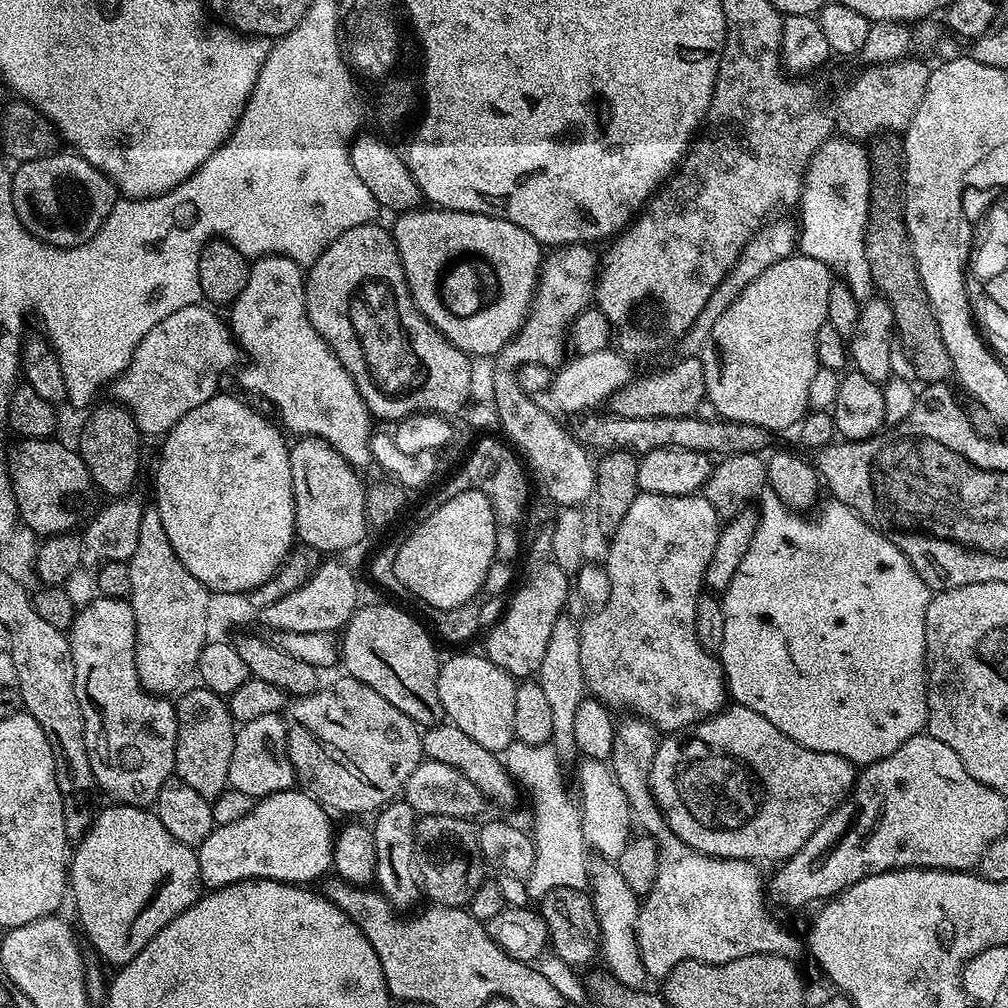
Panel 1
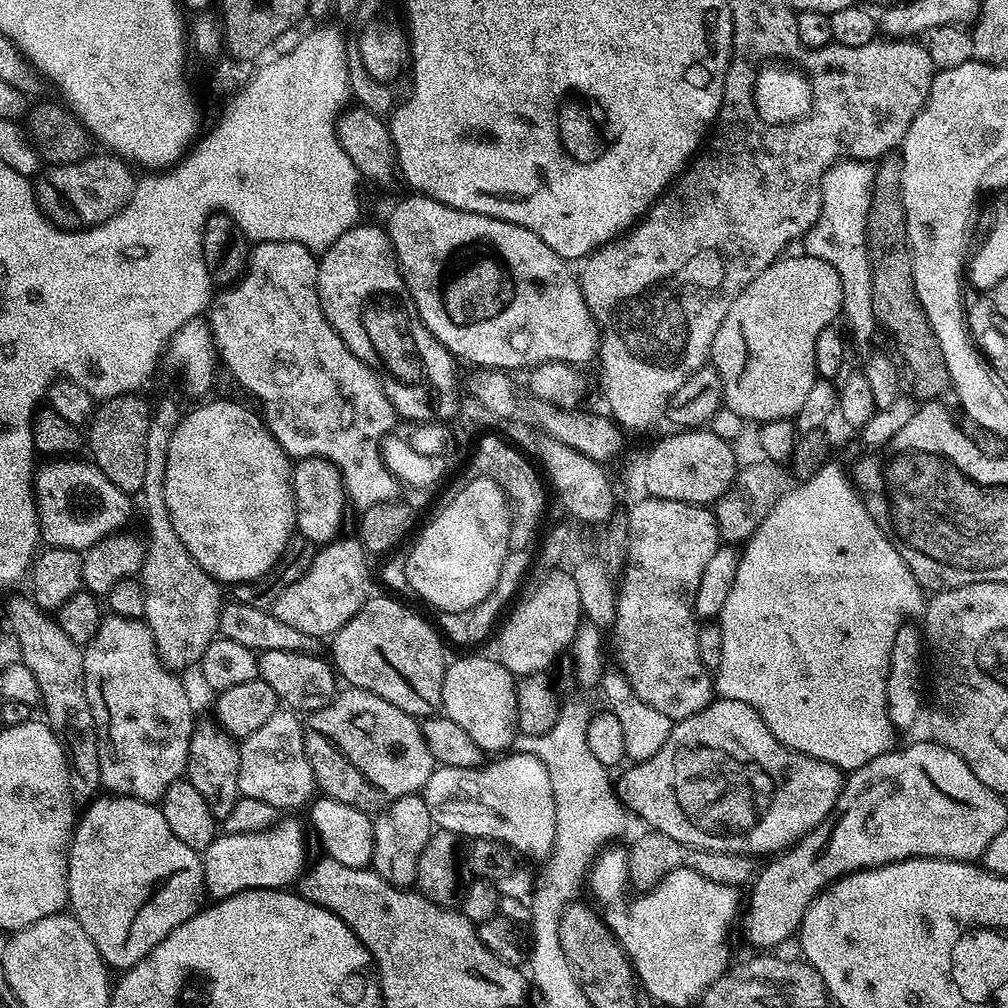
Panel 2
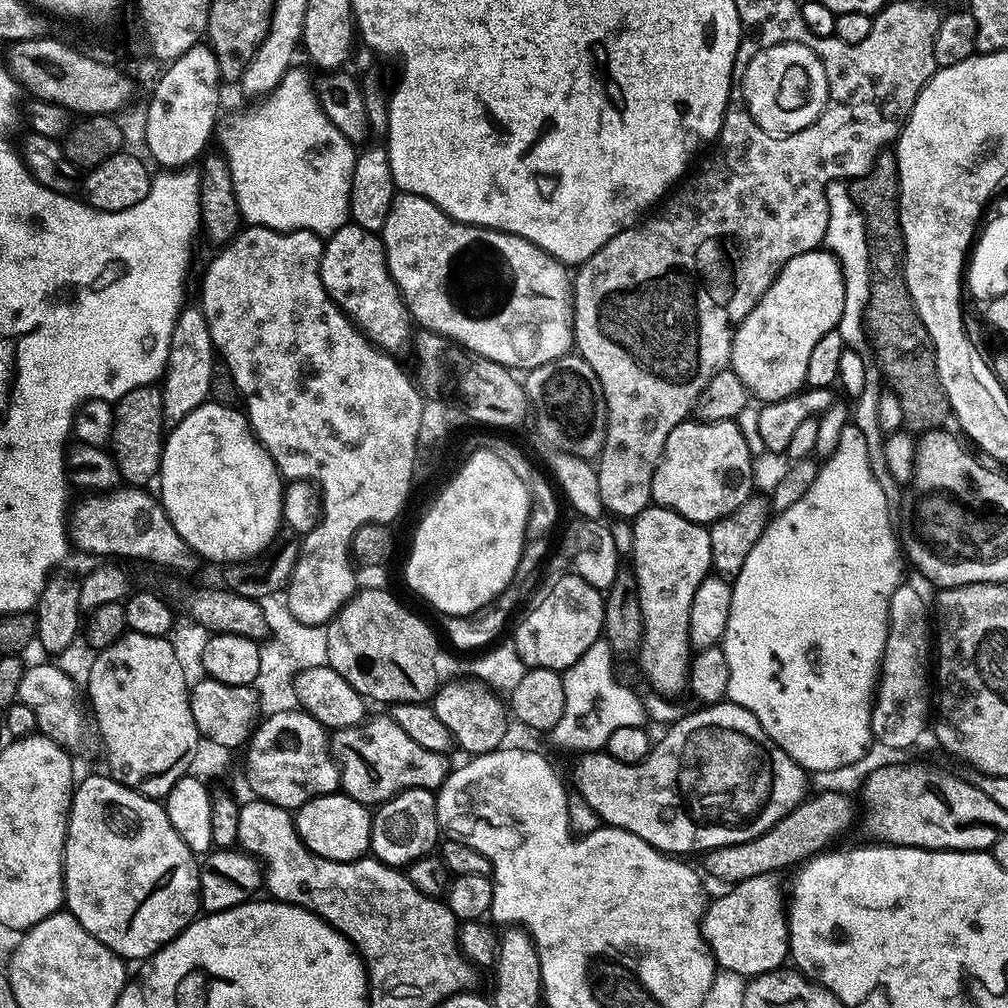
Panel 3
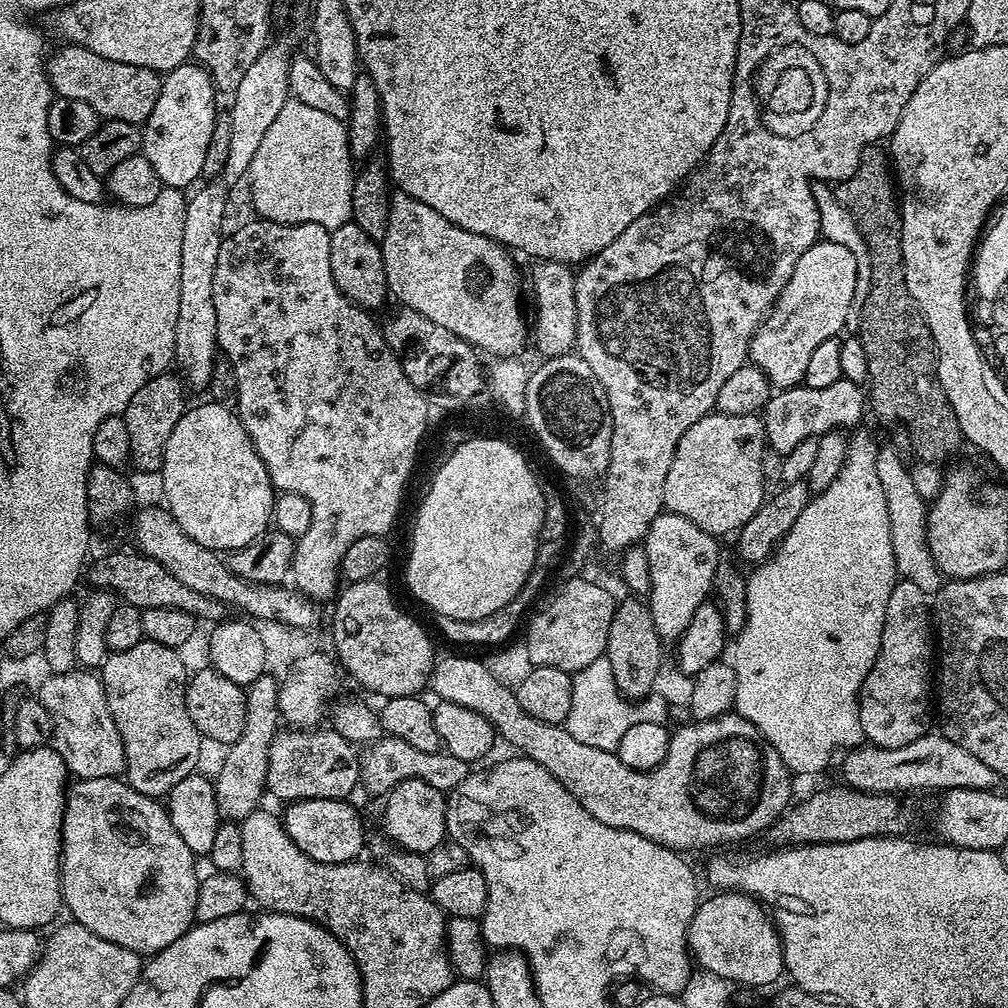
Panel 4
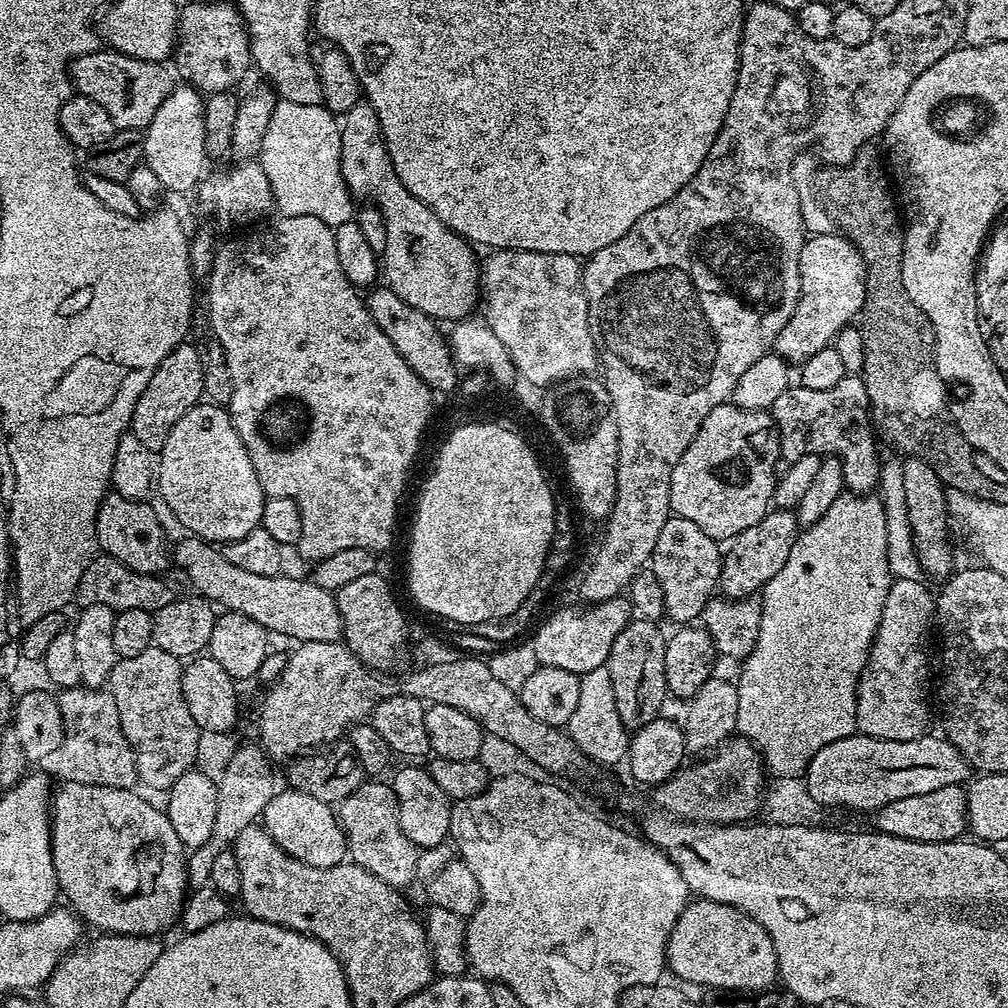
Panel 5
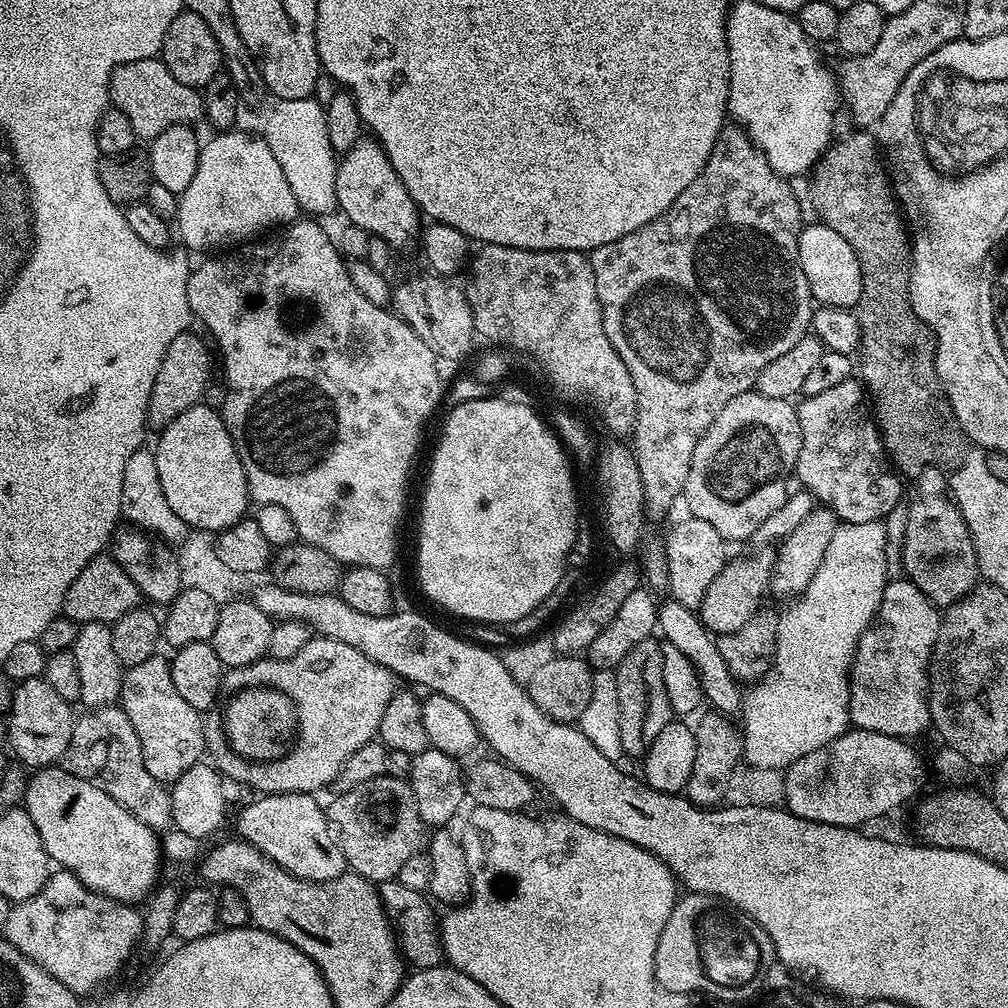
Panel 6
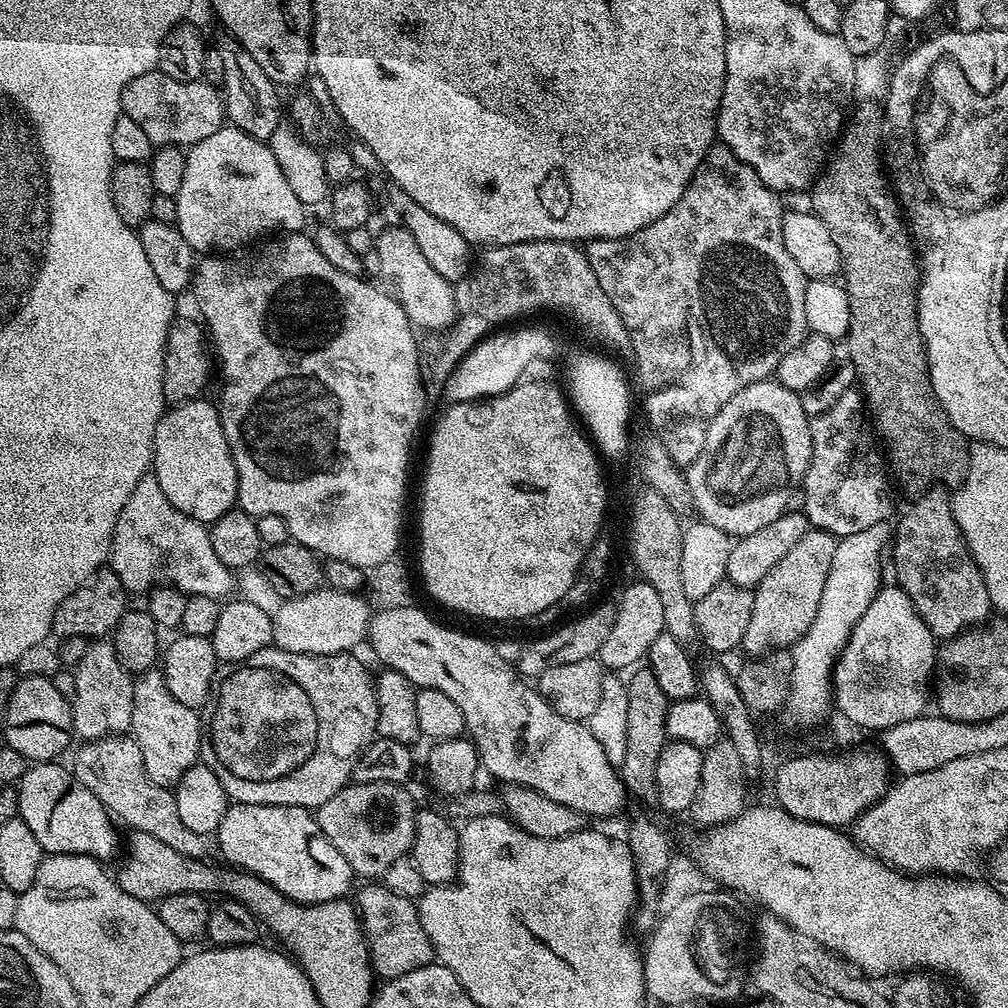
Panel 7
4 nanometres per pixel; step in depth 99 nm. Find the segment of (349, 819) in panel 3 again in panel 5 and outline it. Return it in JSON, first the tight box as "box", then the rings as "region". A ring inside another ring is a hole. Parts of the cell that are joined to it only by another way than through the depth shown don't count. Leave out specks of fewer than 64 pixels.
{"box":[262,790,348,868],"region":[[[280,790],[266,806],[262,817],[262,826],[298,862],[306,862],[310,866],[329,868],[335,864],[345,863],[348,856],[348,841],[344,838],[337,813],[333,805],[313,798],[311,794],[295,790]]]}

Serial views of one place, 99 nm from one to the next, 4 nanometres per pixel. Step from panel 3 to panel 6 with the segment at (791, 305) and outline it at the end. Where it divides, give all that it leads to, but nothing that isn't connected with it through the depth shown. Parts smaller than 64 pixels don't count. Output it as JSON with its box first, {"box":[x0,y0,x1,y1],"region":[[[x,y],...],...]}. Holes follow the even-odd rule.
{"box":[798,222,862,309],"region":[[[819,222],[805,223],[798,238],[798,260],[802,266],[802,274],[806,274],[813,301],[817,305],[855,309],[859,304],[862,294],[862,270],[858,254],[854,254],[850,242],[846,242],[846,238],[838,234],[838,230],[830,230],[830,226]]]}

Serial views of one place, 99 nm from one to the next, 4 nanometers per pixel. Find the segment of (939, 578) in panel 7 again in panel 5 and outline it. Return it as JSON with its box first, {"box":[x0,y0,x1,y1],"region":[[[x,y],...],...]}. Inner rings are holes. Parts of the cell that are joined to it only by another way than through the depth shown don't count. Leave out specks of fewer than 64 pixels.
{"box":[902,456,952,578],"region":[[[904,456],[902,479],[906,489],[906,506],[910,514],[910,526],[920,565],[929,577],[947,578],[952,575],[952,540],[948,537],[948,496],[946,485],[940,481],[936,471],[922,458]]]}

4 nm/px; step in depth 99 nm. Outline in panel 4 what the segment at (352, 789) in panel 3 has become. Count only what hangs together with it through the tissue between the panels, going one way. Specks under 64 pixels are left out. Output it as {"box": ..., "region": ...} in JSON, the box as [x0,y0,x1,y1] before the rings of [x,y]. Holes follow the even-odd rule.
{"box":[359,735,470,794],"region":[[[385,735],[373,740],[359,753],[360,784],[368,792],[387,794],[403,782],[403,780],[421,780],[434,786],[439,792],[449,793],[464,781],[470,771],[469,761],[454,758],[446,751],[427,752],[414,750],[414,746],[402,742],[402,738]]]}

